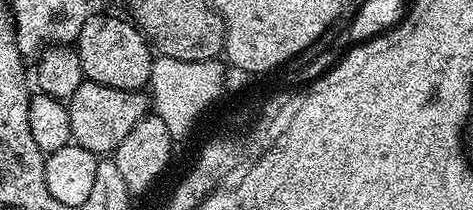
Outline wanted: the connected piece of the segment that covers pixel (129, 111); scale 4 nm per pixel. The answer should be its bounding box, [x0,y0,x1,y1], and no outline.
[66,79,150,157]

